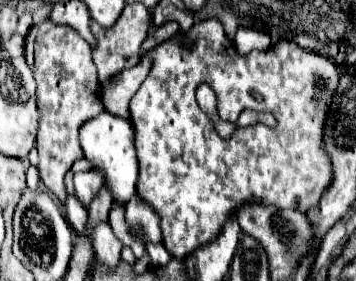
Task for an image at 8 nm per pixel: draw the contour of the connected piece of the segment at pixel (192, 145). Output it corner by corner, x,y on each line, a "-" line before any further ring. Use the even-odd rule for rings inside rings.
206,19
206,21
200,21
196,23
188,33
184,33
184,39
180,37
174,37
174,39
168,39
166,43
160,43
158,47
154,47
152,51
148,51
148,57
152,59
152,69
146,77
146,81
142,83
142,87
136,91
136,95
132,97
130,101
130,121
132,121
132,127
134,127
134,143
136,143
136,155
138,155
138,163
140,163
140,177
138,177
138,187
136,187
136,193
142,201
146,201
150,207
154,207
154,211
160,215
160,229
162,229
162,245
168,249
168,253
176,259
186,259
188,255
192,255
198,247
214,241
226,221
230,217
234,217
238,213
240,207
244,207
248,201
256,201
256,203
264,203
264,205
274,205
278,209
296,209
300,213
306,213
310,207
316,207
322,193
330,187
332,183
332,163
330,163
330,155
326,155
326,147
324,147
324,127
326,127
326,117
328,117
328,111
330,111
330,103
338,91
338,81
340,81
340,67
334,59
326,57
326,55
318,55
318,53
312,53
312,51
306,51
302,49
300,45
296,45
294,41
278,41
274,47
266,49
266,51
252,51
248,57
242,57
236,53
236,47
234,43
226,37
224,33
224,27
218,19
-
200,83
208,83
214,93
216,93
216,99
218,99
218,113
224,121
236,121
240,111
242,109
252,109
252,111
270,111
274,117
276,117
276,127
270,129
262,123
256,123
256,125
248,125
248,127
238,127
236,133
230,137
230,139
222,139
212,121
206,117
206,113
198,107
196,103
196,87

